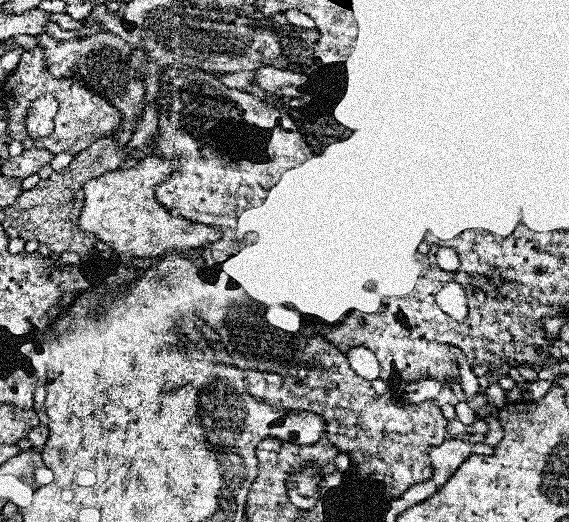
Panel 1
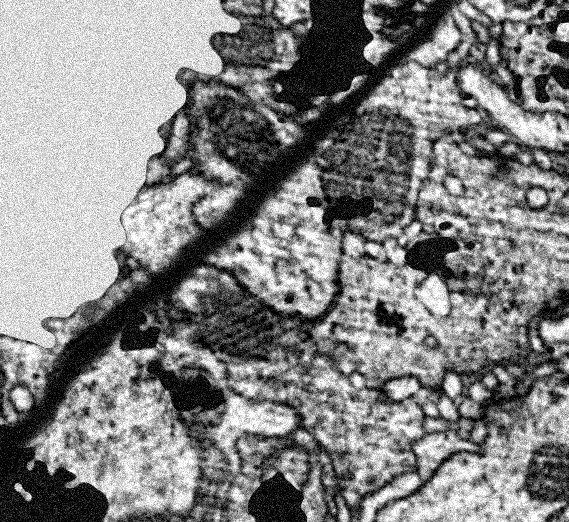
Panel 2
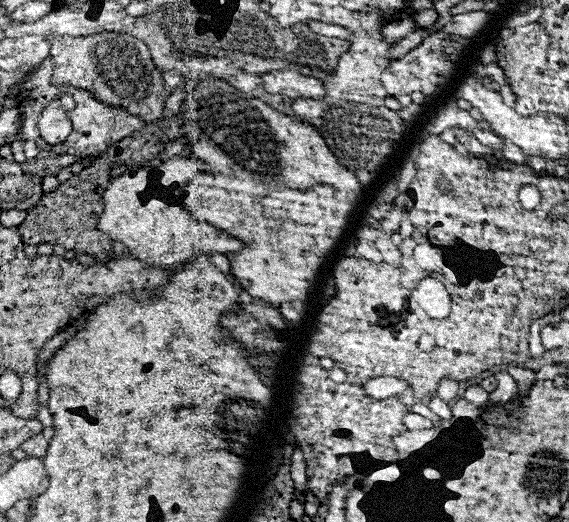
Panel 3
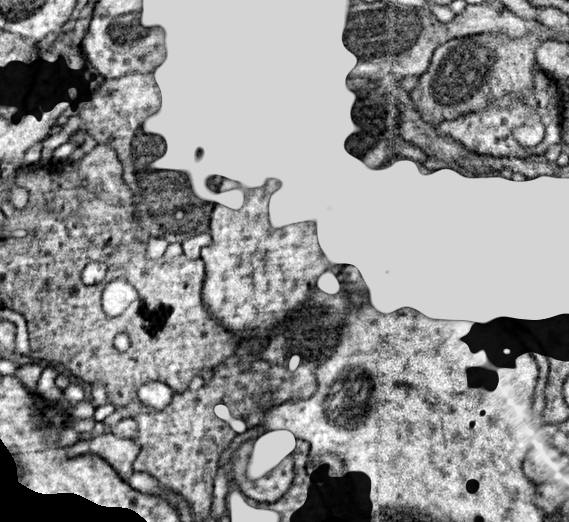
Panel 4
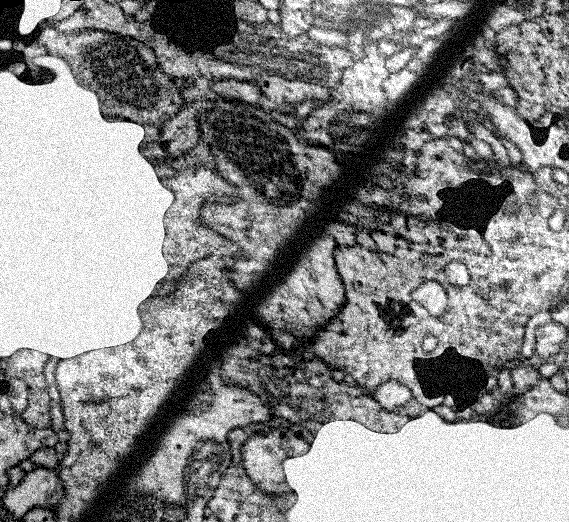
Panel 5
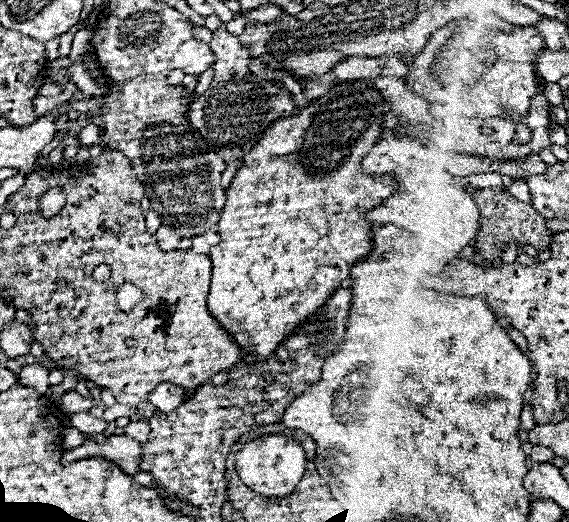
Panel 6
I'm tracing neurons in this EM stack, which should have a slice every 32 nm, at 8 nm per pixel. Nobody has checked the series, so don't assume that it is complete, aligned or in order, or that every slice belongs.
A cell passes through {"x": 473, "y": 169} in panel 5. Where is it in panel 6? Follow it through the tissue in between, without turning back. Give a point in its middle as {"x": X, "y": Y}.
{"x": 45, "y": 267}

